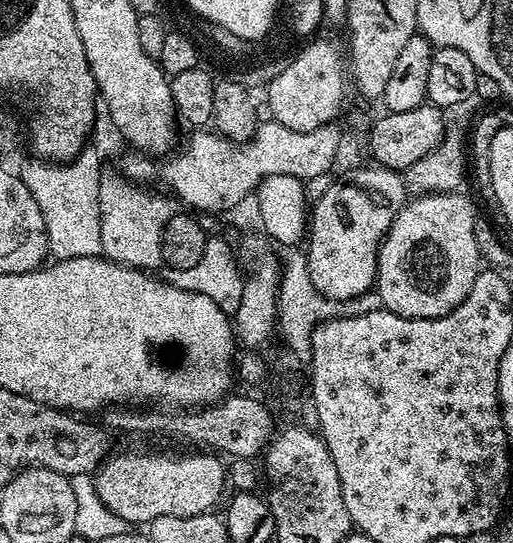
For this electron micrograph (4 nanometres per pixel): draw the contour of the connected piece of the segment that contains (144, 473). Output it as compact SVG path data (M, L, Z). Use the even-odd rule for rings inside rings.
M121 452L118 456L116 456L116 454L110 455L95 473L97 493L101 501L105 504L105 508L111 510L111 514L123 518L130 526L147 526L155 518L163 518L164 516L194 516L195 514L203 514L214 507L212 504L216 502L221 491L227 488L226 465L221 465L220 462L216 460L216 458L218 459L216 455L207 455L211 456L172 456L169 452Z

